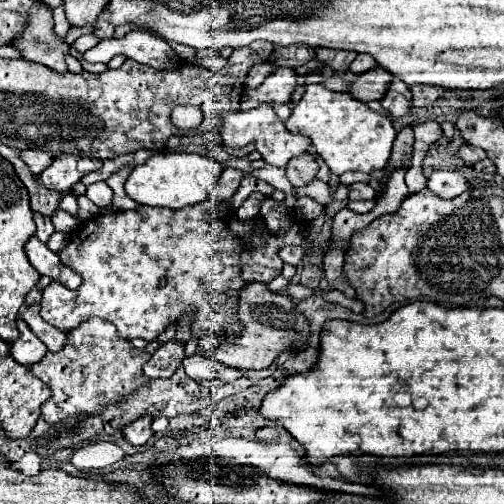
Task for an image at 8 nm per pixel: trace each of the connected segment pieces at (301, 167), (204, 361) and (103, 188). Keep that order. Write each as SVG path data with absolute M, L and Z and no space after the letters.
M303 153L287 163L287 179L291 181L293 187L307 185L315 175L317 175L317 161L313 153Z
M199 353L185 357L183 367L191 379L221 379L223 383L231 383L231 381L245 375L245 371L241 371L241 369L227 367L221 361L209 359L209 357L199 355Z
M99 181L99 183L89 185L85 195L87 195L89 201L93 201L99 209L109 207L109 205L111 205L111 199L113 199L113 191L111 191L111 187L109 187L105 181Z

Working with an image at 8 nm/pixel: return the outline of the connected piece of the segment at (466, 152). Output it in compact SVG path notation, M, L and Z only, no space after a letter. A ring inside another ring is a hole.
M463 145L463 147L459 149L459 157L461 157L465 163L473 165L473 163L485 159L485 151L479 149L479 147L473 147L473 145Z

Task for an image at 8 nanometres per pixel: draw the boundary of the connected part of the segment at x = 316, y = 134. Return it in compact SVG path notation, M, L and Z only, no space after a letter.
M307 85L303 99L291 111L285 127L291 133L307 135L317 151L317 155L327 163L333 175L345 171L371 173L383 169L389 161L395 129L389 117L371 111L363 101L353 99L347 93L335 93L325 85Z

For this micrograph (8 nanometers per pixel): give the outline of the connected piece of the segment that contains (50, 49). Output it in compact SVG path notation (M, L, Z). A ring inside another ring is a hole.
M45 3L33 5L33 11L29 13L29 23L25 23L25 31L17 35L11 47L17 47L27 61L41 63L59 73L67 71L65 55L69 53L71 45L65 43L63 37L55 35L53 11Z

